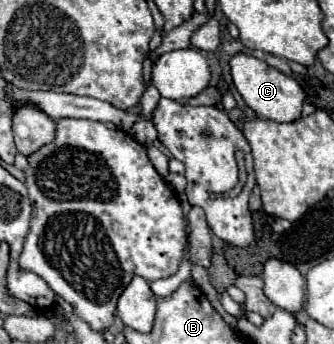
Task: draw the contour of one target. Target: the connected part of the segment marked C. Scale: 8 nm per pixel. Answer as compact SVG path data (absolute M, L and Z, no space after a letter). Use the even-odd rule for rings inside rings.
M235 54L229 62L231 66L231 78L237 88L237 92L243 96L245 104L259 116L275 122L293 122L301 116L301 106L305 100L303 88L297 84L297 80L285 76L283 72L269 66L265 60L259 60L249 54Z

